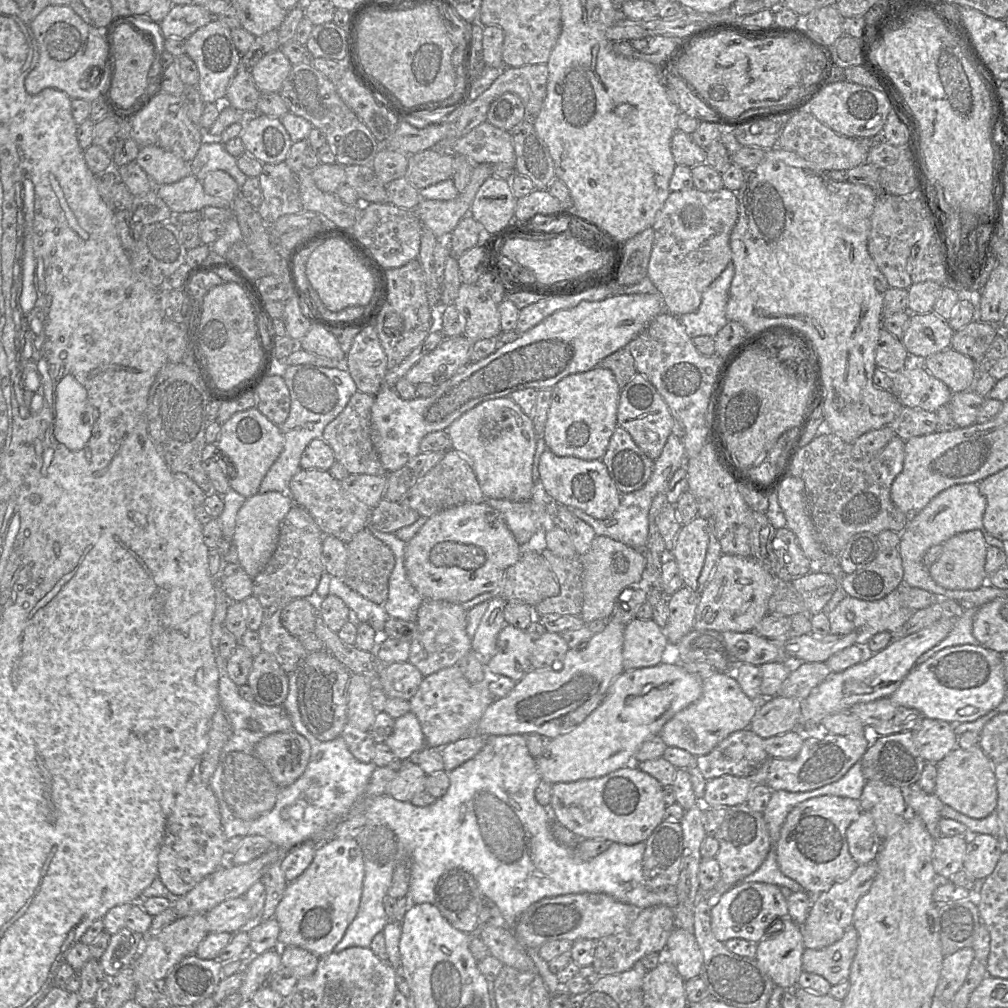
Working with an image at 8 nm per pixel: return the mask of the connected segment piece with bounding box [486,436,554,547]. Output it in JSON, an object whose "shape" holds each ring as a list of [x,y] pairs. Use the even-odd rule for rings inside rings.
{"shape":[[[537,436],[532,466],[533,497],[531,499],[521,502],[495,498],[486,500],[487,504],[502,513],[508,528],[522,547],[527,546],[540,525],[545,528],[545,531],[554,526],[546,512],[546,503],[550,499],[541,490],[538,471],[540,457],[546,449],[548,448],[543,437]]]}

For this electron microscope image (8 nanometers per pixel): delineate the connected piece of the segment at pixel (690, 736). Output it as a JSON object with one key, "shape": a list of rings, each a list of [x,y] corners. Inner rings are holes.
{"shape":[[[716,671],[702,680],[701,696],[676,713],[659,736],[667,747],[678,747],[694,756],[706,755],[731,733],[748,728],[759,704],[744,693],[734,674]]]}

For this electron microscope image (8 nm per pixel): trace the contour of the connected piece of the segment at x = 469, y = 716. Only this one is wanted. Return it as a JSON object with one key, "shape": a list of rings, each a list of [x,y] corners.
{"shape":[[[454,665],[424,677],[409,703],[410,712],[416,715],[421,725],[426,746],[442,748],[462,738],[478,736],[476,726],[494,700],[489,691],[488,679],[472,684]]]}

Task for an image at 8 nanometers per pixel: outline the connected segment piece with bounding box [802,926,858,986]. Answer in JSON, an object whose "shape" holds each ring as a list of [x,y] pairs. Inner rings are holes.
{"shape":[[[851,926],[832,945],[821,949],[804,949],[802,969],[805,972],[822,976],[831,986],[835,986],[848,980],[857,945],[858,933]]]}

